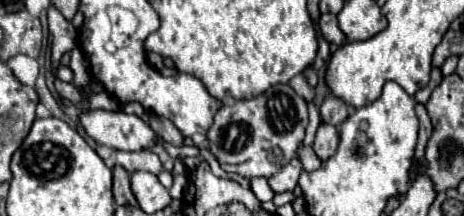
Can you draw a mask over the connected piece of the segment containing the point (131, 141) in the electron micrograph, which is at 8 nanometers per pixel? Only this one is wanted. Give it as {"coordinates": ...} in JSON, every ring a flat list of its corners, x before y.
{"coordinates":[[83,110,79,124,89,138,115,150,137,152,155,144,155,130,137,116,111,110]]}

